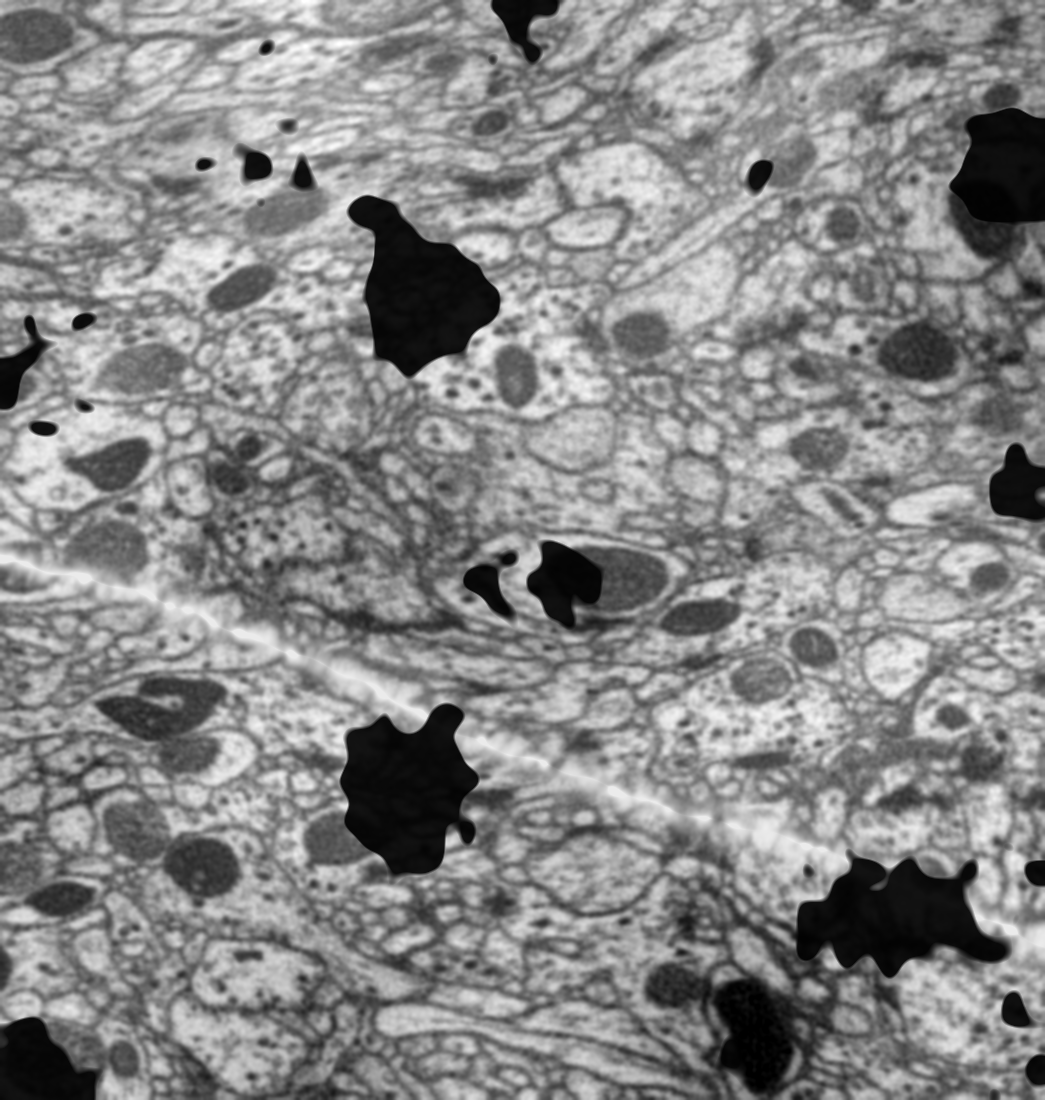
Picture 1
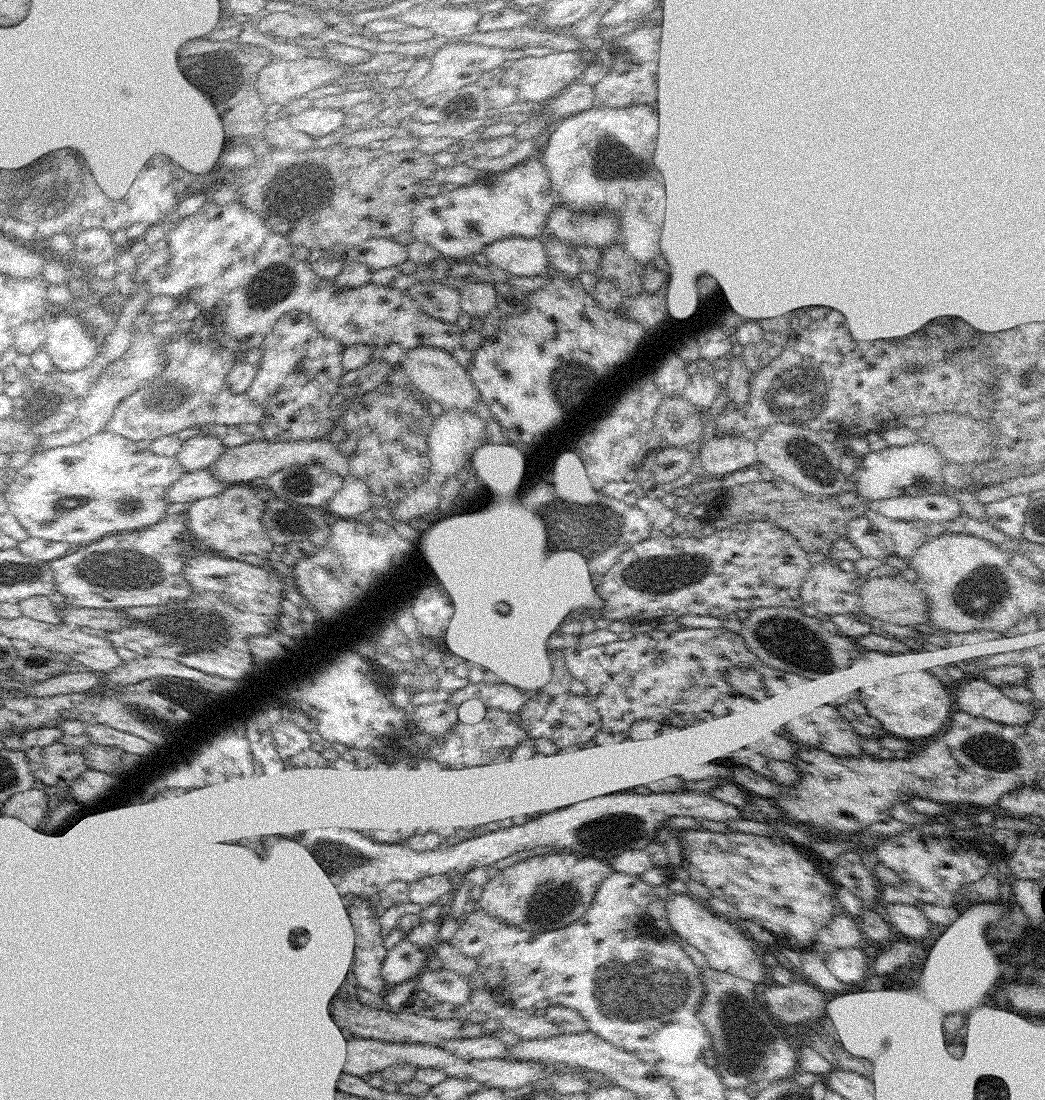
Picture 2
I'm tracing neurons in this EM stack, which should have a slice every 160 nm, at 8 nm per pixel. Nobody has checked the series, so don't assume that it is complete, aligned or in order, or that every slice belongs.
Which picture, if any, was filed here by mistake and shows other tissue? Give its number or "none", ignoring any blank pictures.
none

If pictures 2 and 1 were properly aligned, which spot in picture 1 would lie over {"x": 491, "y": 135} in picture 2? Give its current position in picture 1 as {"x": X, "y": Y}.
{"x": 499, "y": 154}

